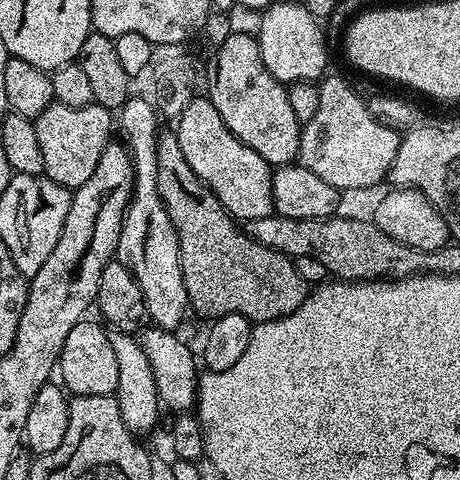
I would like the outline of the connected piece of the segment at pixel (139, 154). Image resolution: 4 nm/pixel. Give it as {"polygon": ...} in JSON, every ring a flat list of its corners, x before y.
{"polygon":[[137,96,127,99,118,115,116,128,122,131,120,140,130,153,130,164,134,167,134,192,124,214,116,259,136,278,140,294,144,294,149,323,155,328,178,330,188,313,190,299,184,290,178,235,172,226,172,218,168,218,166,207,162,205,158,189,159,117,149,99]]}

